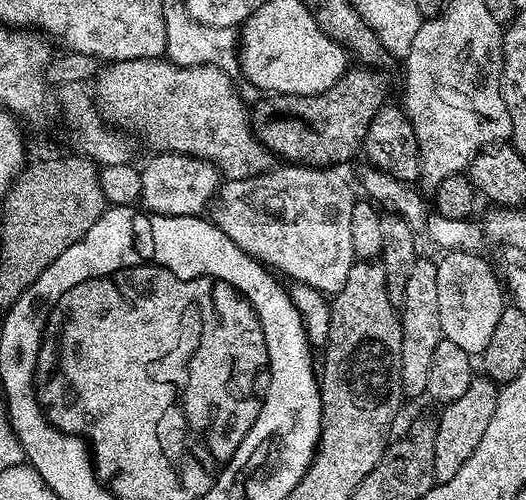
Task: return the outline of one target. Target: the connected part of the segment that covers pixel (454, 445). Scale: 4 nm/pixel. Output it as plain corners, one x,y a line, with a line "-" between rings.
476,377
464,389
456,401
445,404
441,408
442,416
437,416
436,441
434,442
434,478
439,483
447,483
464,466
464,461
472,457
476,445
480,445
480,437
484,437
484,429
488,429
488,421
492,421
492,413
496,413
499,384
491,379

